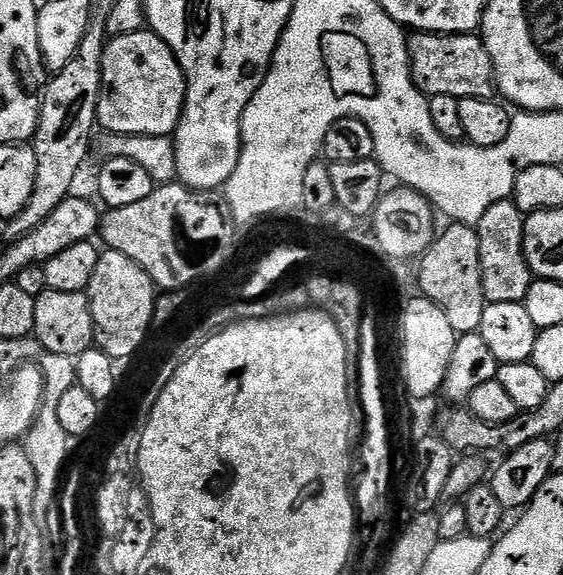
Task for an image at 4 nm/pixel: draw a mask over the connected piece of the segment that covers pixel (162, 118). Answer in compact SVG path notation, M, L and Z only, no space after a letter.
M146 28L131 36L109 38L101 53L101 94L97 97L97 126L109 134L168 138L176 130L185 107L185 73L171 48Z

